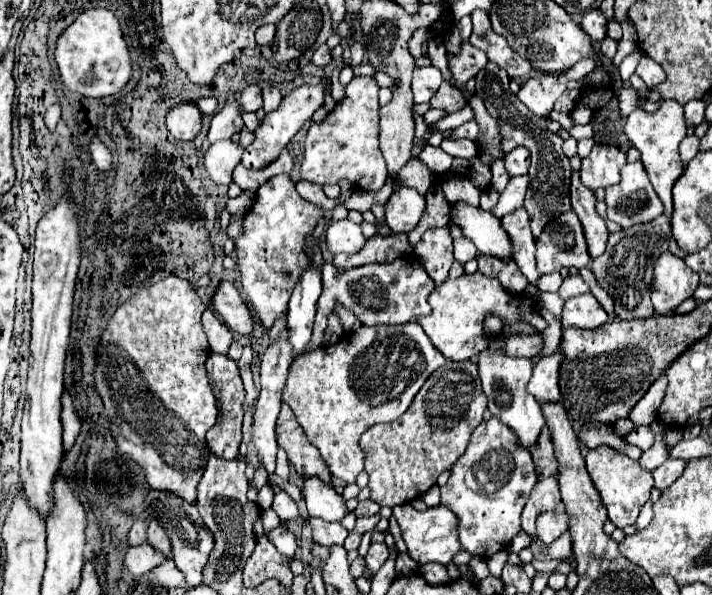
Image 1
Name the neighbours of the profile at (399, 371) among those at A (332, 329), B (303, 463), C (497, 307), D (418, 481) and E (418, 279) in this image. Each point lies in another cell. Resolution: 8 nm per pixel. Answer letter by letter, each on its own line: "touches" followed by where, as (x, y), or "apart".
A: touches (335, 342)
B: touches (307, 438)
C: touches (430, 340)
D: touches (395, 418)
E: touches (388, 324)

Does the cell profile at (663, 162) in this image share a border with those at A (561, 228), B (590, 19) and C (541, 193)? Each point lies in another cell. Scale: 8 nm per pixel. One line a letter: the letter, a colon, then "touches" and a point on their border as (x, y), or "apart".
A: apart
B: apart
C: apart

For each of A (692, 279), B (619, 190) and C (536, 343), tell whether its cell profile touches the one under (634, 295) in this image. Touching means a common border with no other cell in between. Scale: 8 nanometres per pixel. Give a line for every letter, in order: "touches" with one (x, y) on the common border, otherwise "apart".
A: touches (652, 279)
B: touches (643, 222)
C: apart

